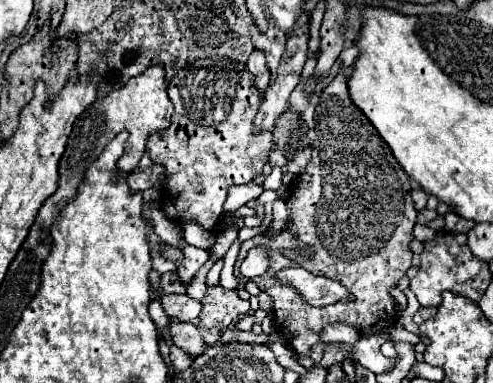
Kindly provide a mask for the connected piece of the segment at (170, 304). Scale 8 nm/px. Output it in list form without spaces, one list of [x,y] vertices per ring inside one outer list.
[[[172,293],[162,297],[162,307],[164,311],[180,321],[192,321],[200,315],[202,305],[196,299],[190,299],[186,293]]]

